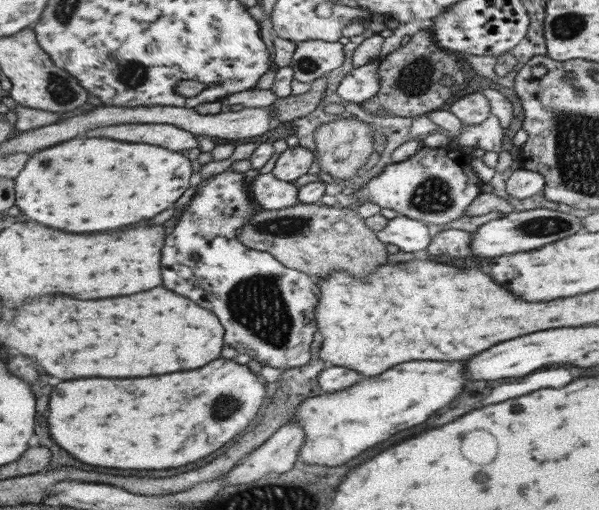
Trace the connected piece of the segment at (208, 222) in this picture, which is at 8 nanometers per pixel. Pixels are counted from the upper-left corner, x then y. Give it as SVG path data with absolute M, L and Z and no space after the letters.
M231 169L198 184L194 197L186 205L165 244L165 286L173 288L173 292L181 296L189 296L203 308L217 312L217 316L221 316L221 324L225 324L225 342L241 354L274 368L303 366L312 359L312 342L319 334L315 310L321 290L311 276L284 265L273 253L250 249L241 242L240 232L260 210L250 193L250 185L247 174Z

